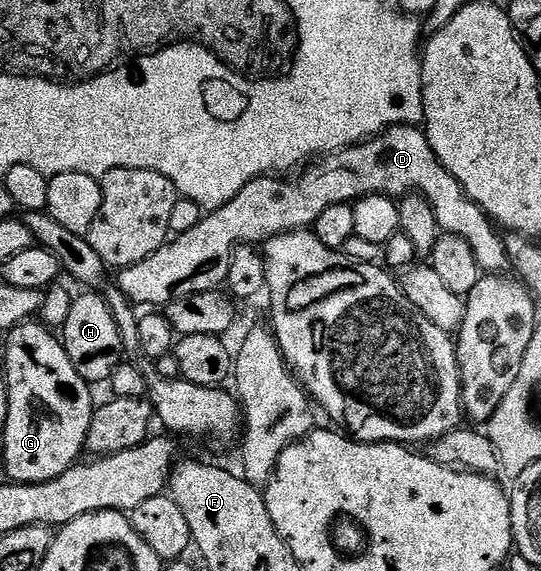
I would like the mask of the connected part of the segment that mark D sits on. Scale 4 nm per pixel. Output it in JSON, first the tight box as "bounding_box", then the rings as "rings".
{"bounding_box":[118,124,509,306],"rings":[[[400,124],[396,128],[387,128],[362,144],[353,144],[341,152],[323,157],[315,166],[305,167],[300,174],[293,184],[287,184],[284,181],[287,179],[271,175],[259,176],[242,186],[242,190],[238,190],[230,202],[211,209],[201,218],[194,230],[169,239],[167,244],[150,254],[150,258],[129,268],[119,269],[118,287],[122,294],[136,306],[167,306],[195,292],[211,292],[225,283],[229,257],[237,245],[260,246],[284,232],[311,229],[318,214],[335,204],[352,204],[364,196],[403,198],[417,190],[432,207],[441,233],[460,236],[470,246],[481,273],[500,274],[509,267],[497,225],[489,220],[484,211],[464,193],[459,182],[436,161],[428,135],[419,127]]]}

